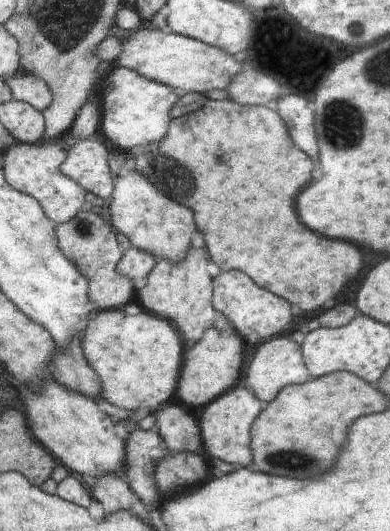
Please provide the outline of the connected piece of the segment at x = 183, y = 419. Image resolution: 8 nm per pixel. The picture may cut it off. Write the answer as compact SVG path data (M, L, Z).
M168 403L154 414L155 428L162 435L163 442L170 453L184 450L193 454L203 454L202 432L199 432L199 424L191 418L191 414L187 414L187 410L183 410L177 404L171 406Z

